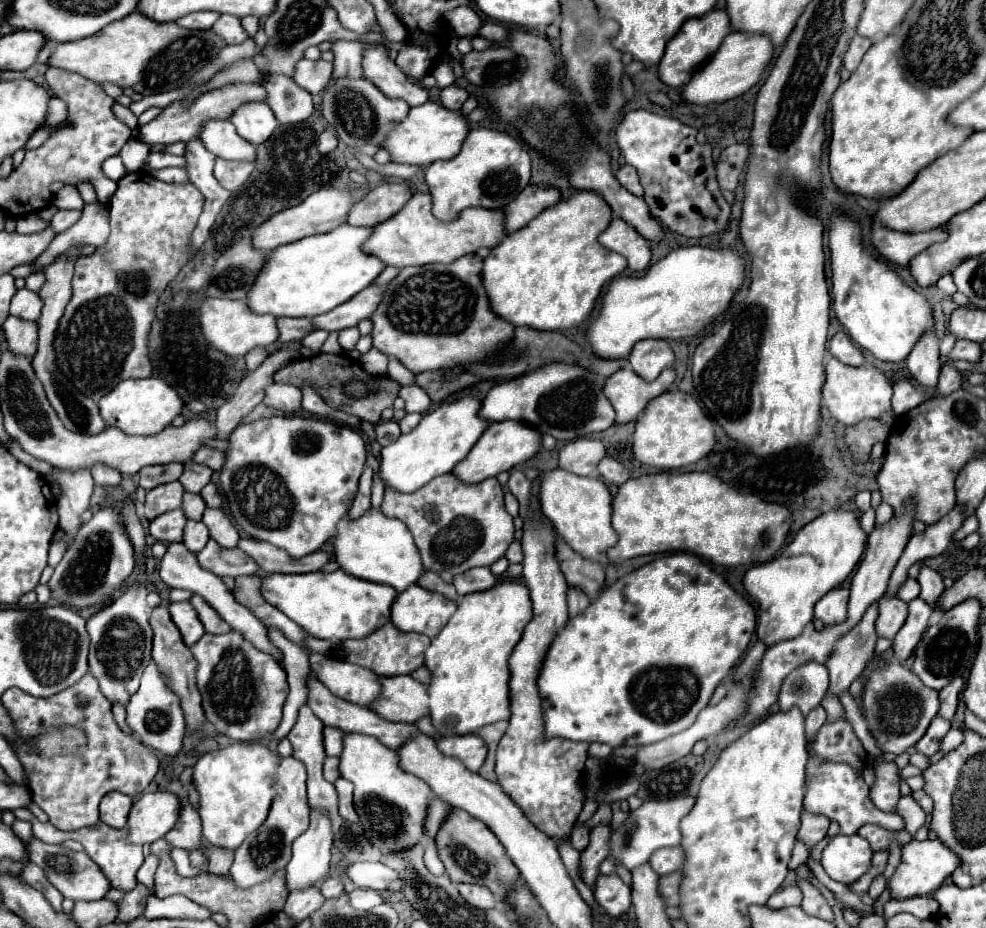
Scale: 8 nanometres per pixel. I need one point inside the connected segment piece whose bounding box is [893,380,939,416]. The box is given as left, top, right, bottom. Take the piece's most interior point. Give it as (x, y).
(906, 396)

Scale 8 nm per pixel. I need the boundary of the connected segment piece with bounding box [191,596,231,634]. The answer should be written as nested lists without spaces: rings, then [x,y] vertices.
[[[193,596],[191,598],[191,604],[197,610],[199,620],[203,622],[203,626],[205,626],[207,632],[211,632],[211,634],[223,634],[223,632],[229,632],[231,630],[231,626],[227,622],[223,622],[221,616],[215,610],[211,610],[211,606],[203,598]]]

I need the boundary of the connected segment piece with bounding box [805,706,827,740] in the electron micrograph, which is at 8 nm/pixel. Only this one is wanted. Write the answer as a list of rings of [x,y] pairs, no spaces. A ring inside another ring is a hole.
[[[821,706],[813,708],[809,714],[807,714],[807,720],[805,720],[805,732],[807,732],[807,740],[811,740],[815,736],[815,730],[819,730],[819,726],[827,720],[827,714]]]

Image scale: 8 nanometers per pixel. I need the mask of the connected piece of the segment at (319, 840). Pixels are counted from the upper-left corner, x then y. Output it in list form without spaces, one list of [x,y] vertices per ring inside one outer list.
[[[311,810],[311,824],[305,834],[293,842],[293,858],[287,864],[287,888],[299,890],[317,884],[329,872],[333,832],[325,810]]]

